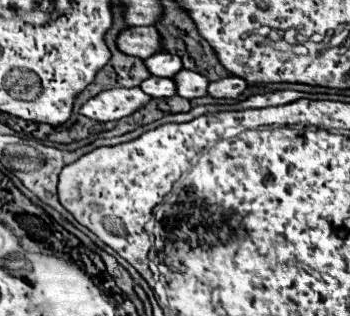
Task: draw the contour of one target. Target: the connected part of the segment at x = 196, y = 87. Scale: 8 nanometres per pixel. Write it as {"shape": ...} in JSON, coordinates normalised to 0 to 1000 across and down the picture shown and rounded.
{"shape":[[[517,218],[500,237],[506,256],[506,294],[529,313],[557,313],[557,307],[586,307],[591,301],[591,275],[597,275],[597,250],[563,225],[540,225],[540,218]]]}

